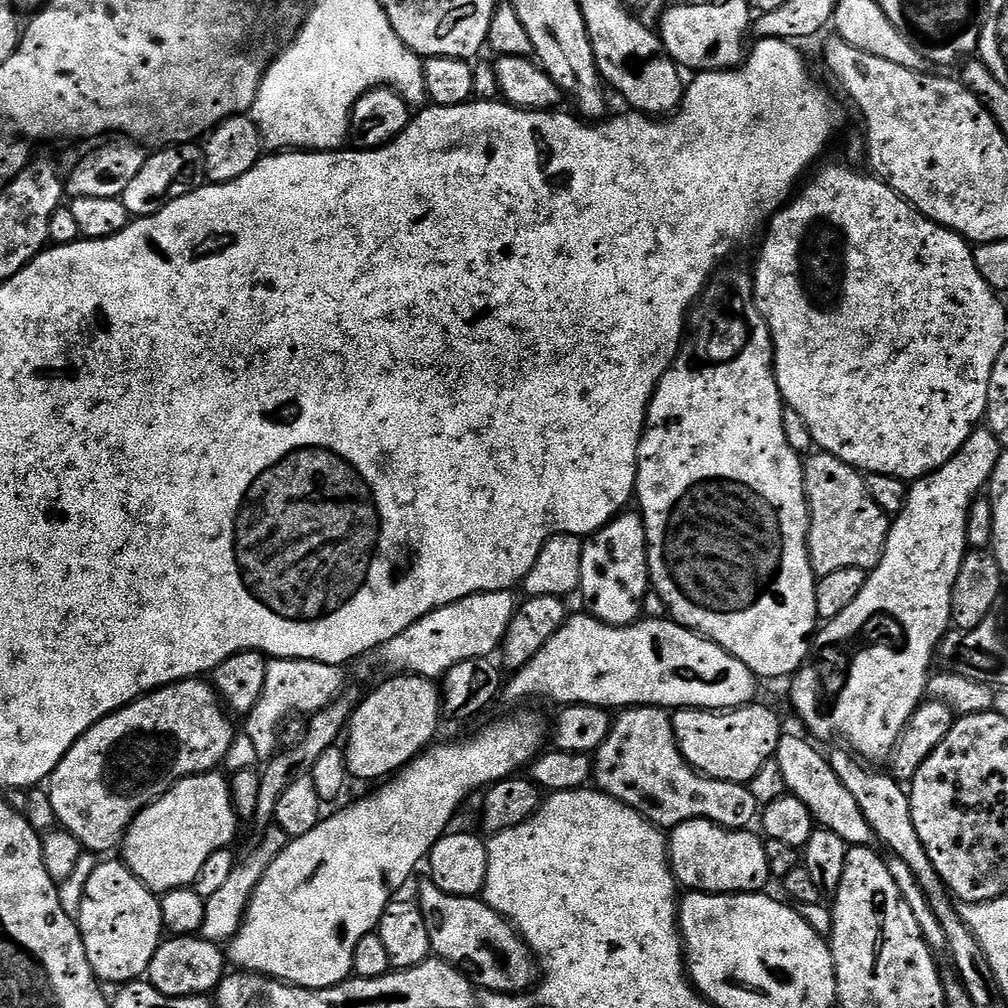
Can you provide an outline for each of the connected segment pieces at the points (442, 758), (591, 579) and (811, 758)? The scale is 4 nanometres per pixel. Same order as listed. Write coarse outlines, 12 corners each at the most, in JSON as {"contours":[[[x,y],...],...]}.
{"contours":[[[516,711],[289,839],[227,945],[303,988],[354,949],[471,792],[545,751]],[[644,517],[584,540],[579,599],[621,628],[650,596]],[[781,733],[774,759],[813,821],[849,844],[879,840],[827,757]]]}

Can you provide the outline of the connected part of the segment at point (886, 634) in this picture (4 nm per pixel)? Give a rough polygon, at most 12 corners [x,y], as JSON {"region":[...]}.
{"region":[[981,426],[911,481],[884,557],[815,633],[801,722],[891,757],[950,631]]}

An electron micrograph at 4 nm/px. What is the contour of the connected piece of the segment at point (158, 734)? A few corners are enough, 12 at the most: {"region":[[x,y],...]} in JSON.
{"region":[[204,678],[90,726],[47,781],[97,854],[238,734]]}

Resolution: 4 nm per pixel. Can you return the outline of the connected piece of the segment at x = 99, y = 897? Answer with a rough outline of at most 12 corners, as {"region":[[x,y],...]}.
{"region":[[97,863],[78,923],[97,980],[141,979],[166,932],[157,893]]}

